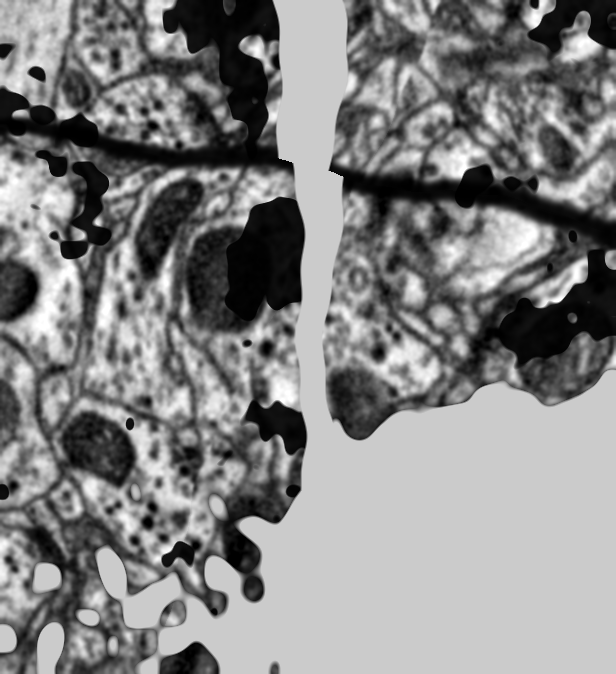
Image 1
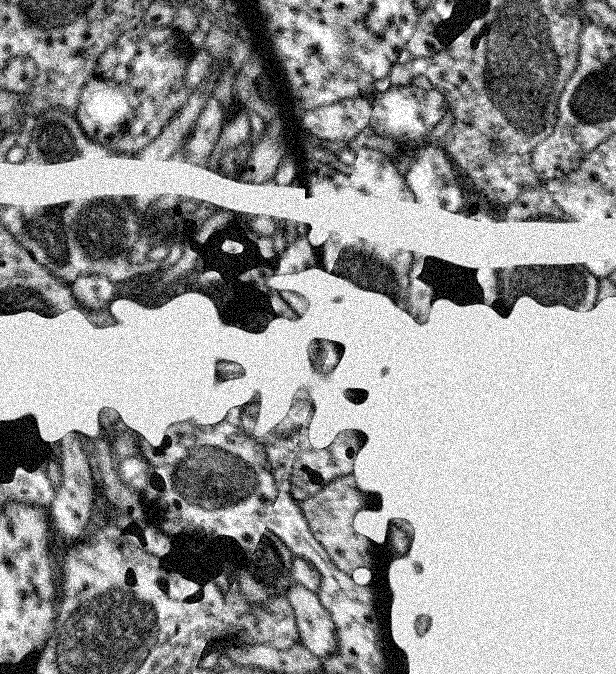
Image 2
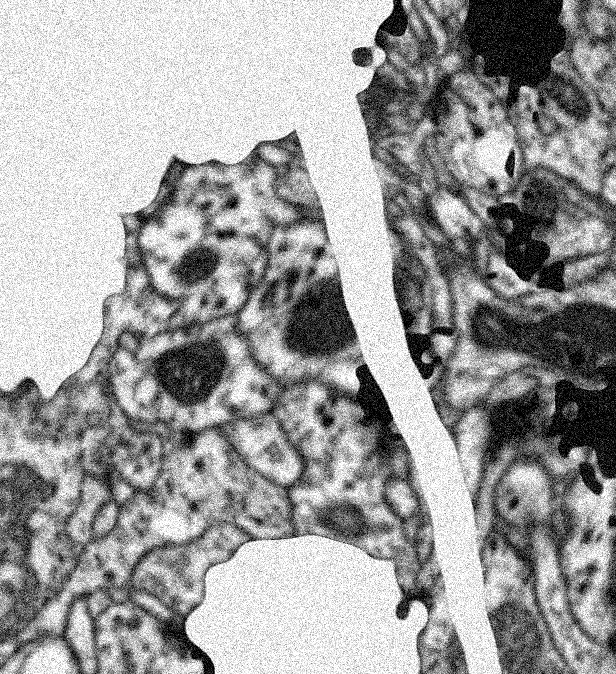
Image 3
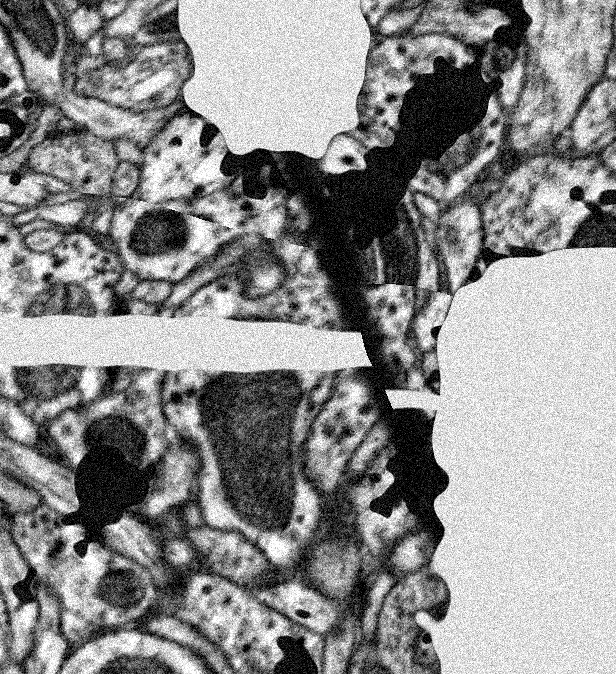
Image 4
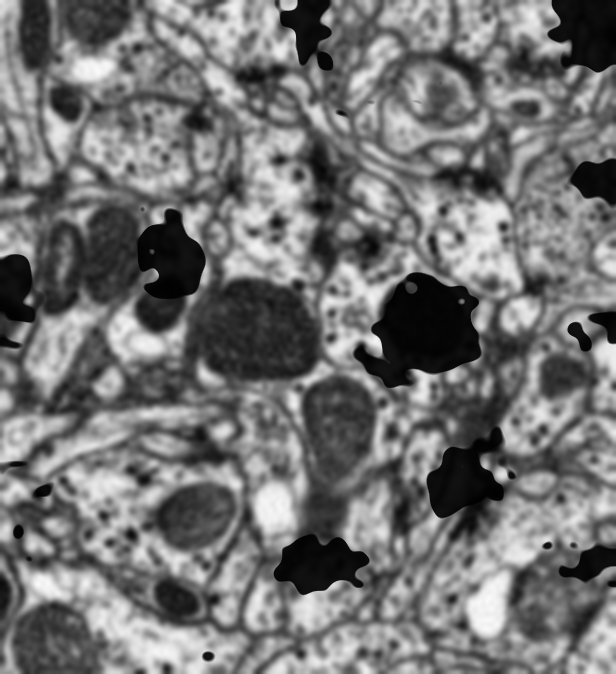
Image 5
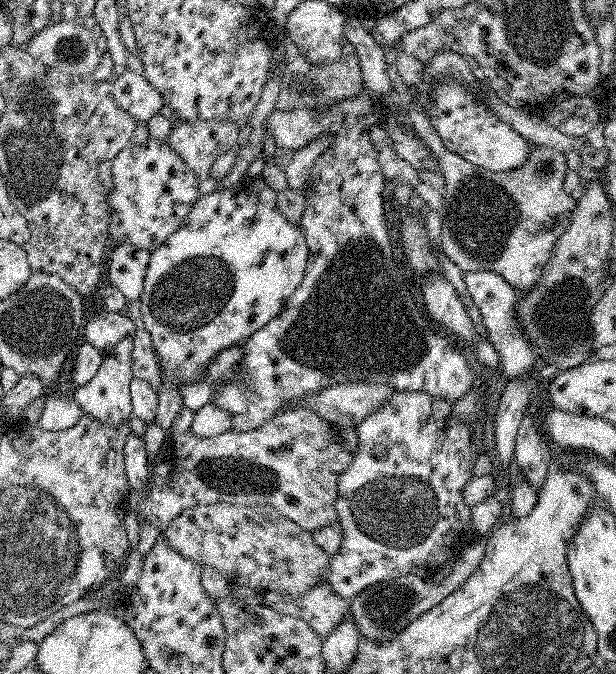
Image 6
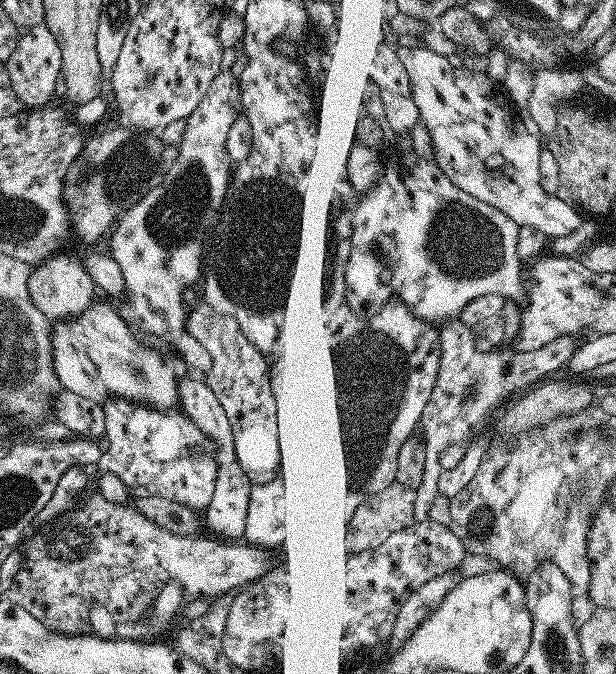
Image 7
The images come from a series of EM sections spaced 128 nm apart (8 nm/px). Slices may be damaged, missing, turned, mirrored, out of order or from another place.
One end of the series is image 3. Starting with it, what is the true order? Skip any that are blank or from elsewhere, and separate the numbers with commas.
3, 2, 6, 5, 7, 4, 1

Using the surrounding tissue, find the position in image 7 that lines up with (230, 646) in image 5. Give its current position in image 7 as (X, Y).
(225, 567)

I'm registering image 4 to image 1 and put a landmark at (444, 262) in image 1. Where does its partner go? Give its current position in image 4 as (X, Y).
(183, 242)

